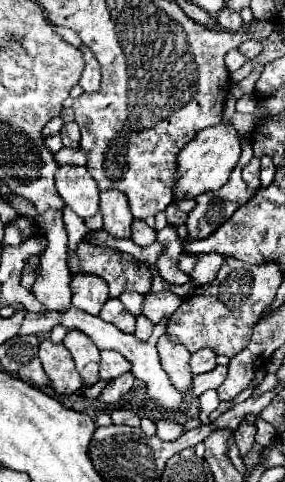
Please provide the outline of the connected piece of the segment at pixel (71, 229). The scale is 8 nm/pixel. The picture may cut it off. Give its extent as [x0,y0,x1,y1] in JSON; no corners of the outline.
[63,207,87,257]

